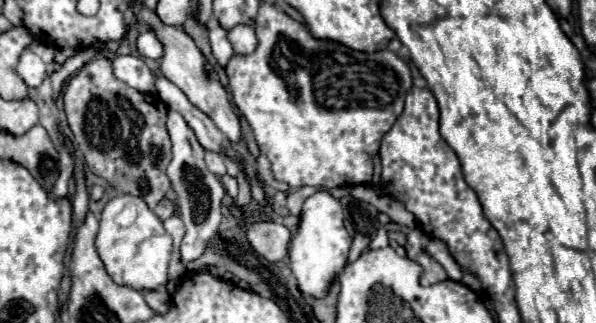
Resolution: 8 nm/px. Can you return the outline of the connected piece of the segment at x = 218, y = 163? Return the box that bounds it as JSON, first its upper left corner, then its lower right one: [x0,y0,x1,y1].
[206,151,226,177]

